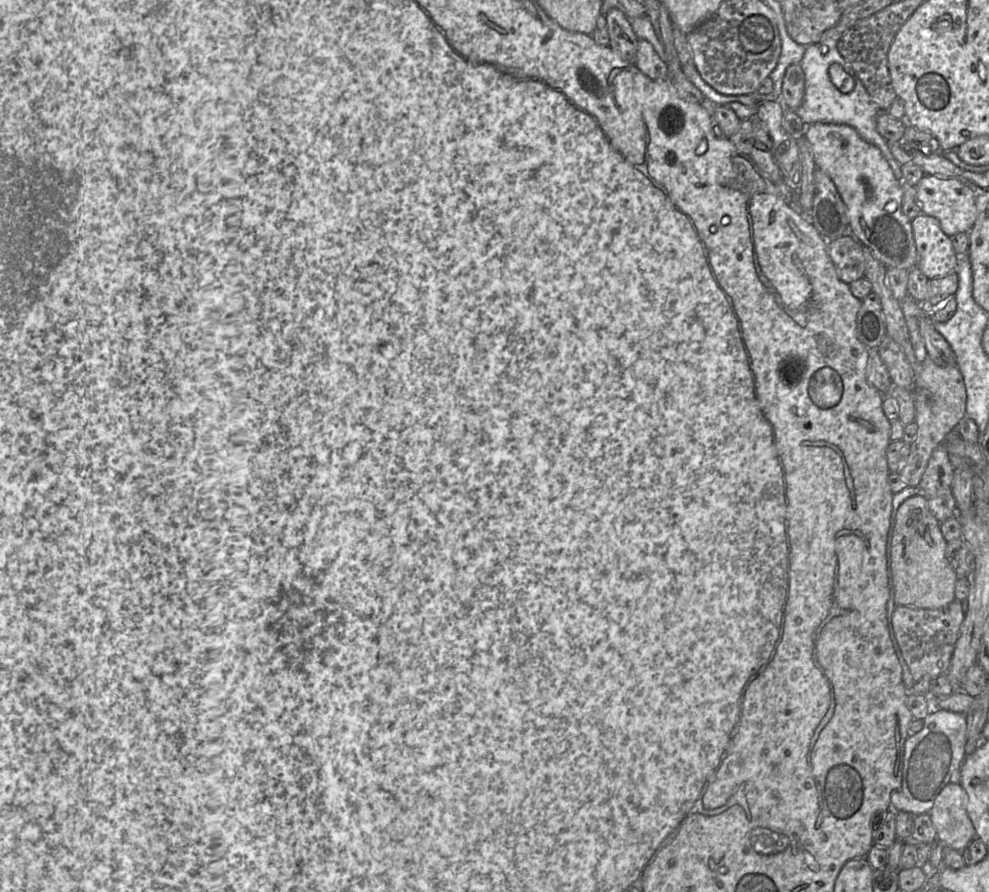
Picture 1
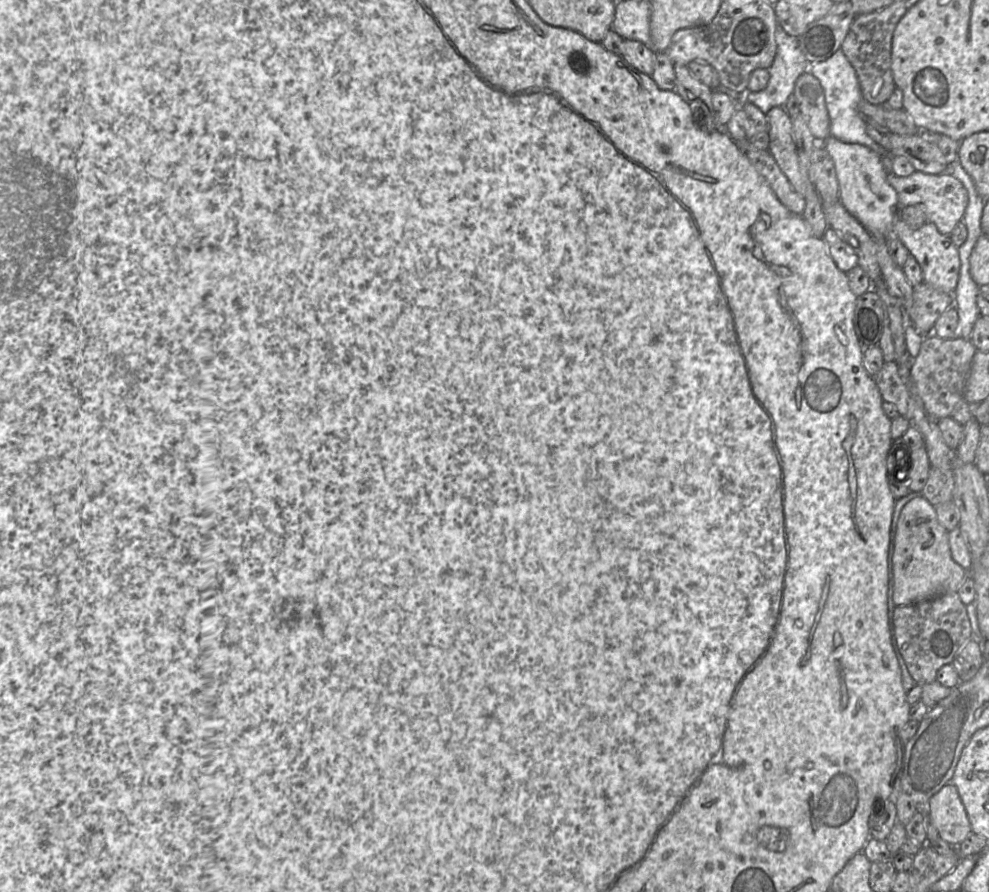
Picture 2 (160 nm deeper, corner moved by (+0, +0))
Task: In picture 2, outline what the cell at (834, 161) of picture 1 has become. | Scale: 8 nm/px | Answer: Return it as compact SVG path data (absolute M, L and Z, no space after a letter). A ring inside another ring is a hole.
M830 136L824 141L819 141L819 144L823 145L824 149L833 160L839 185L840 202L842 205L861 223L873 238L887 239L892 234L895 219L900 218L898 217L898 195L887 180L890 171L884 164L880 155L864 145L845 143L833 136Z

